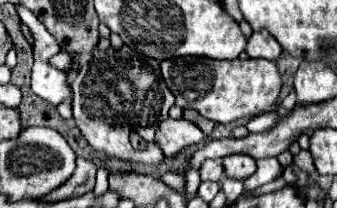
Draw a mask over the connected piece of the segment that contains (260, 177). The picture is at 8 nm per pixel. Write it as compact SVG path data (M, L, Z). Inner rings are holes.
M263 158L263 160L257 160L257 170L251 178L245 178L243 184L245 184L245 190L251 192L263 184L269 184L273 180L279 178L279 174L283 172L281 164L277 158Z

